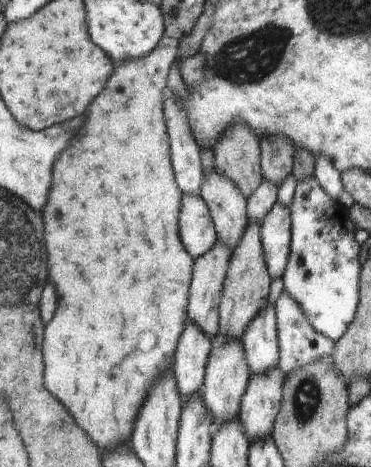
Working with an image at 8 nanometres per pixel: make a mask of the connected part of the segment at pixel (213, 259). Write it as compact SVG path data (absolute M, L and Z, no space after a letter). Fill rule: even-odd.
M220 240L207 253L195 259L196 274L191 274L190 300L187 301L187 316L211 338L219 332L219 302L222 298L224 278L230 264L231 250Z

